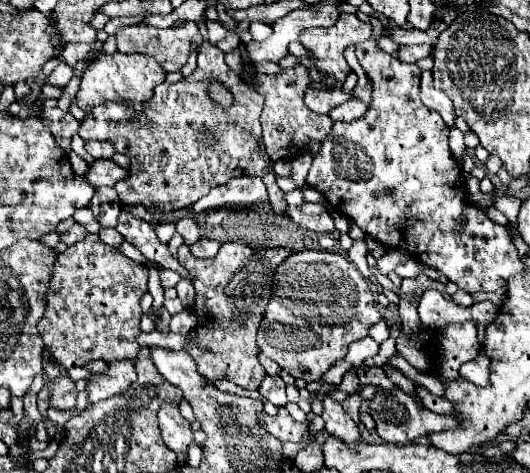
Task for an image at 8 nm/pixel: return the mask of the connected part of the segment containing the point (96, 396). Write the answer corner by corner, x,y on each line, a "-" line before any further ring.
132,360
108,362
108,370
104,374
92,374
88,384
88,402
96,404
100,400
108,400
112,396
122,396
128,392
134,382
134,364

